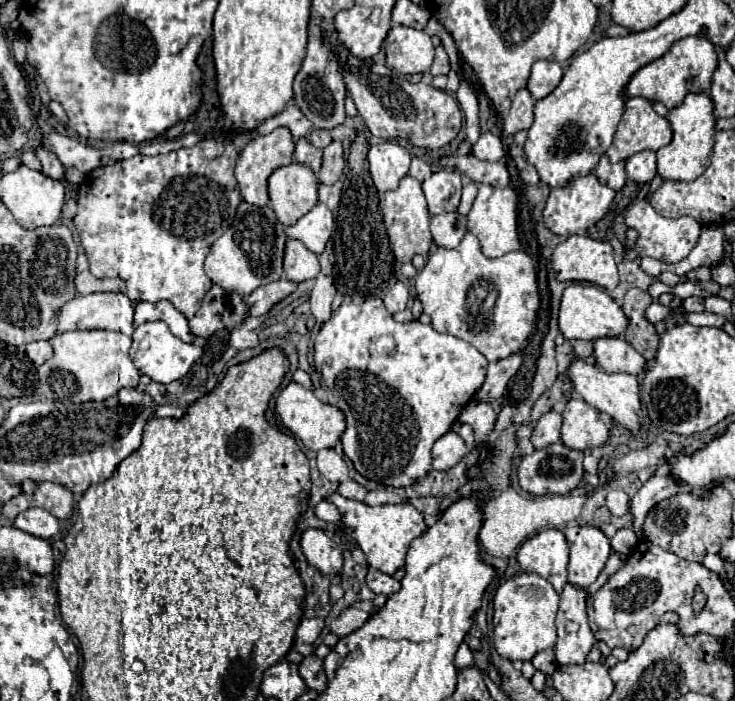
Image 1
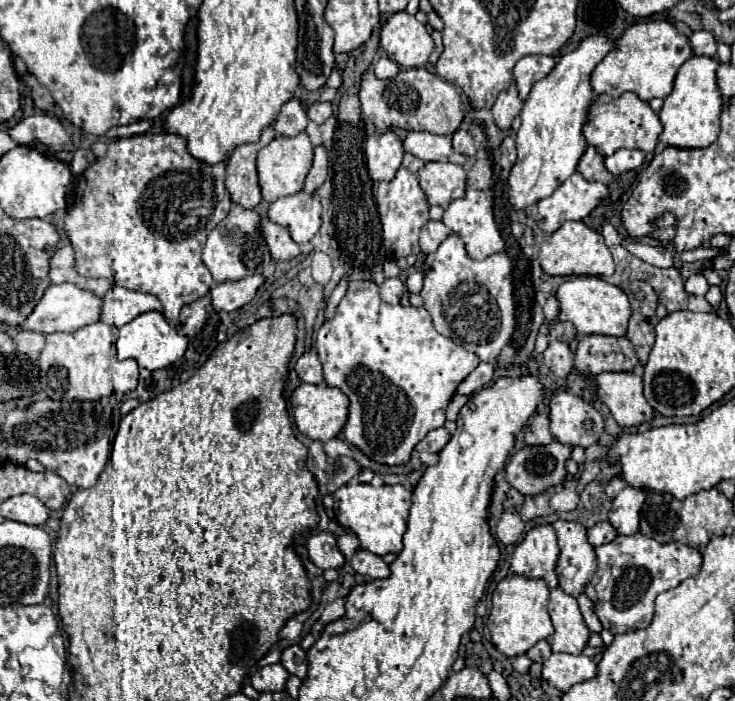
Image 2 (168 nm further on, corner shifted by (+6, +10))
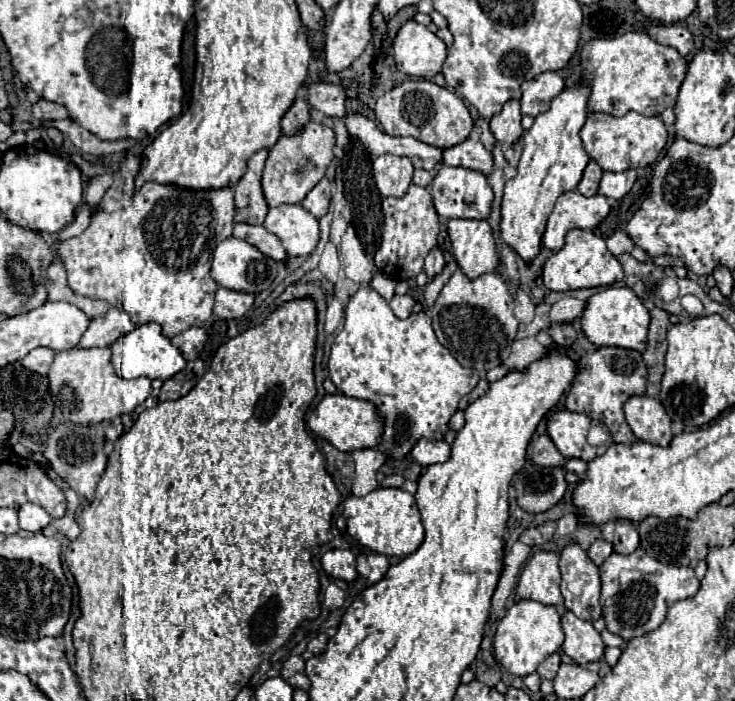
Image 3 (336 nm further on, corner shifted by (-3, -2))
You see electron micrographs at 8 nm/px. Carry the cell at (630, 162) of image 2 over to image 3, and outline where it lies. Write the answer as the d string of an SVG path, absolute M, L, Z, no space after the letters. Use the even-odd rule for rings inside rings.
M634 168L624 170L624 172L604 172L598 194L604 194L606 198L620 200L630 192L636 178L638 178L638 174L636 174Z

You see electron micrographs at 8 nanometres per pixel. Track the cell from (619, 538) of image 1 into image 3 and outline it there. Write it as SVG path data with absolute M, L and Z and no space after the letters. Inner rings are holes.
M596 540L590 548L588 548L588 556L592 558L592 562L596 564L596 566L600 566L610 554L614 552L614 548L612 548L612 544L608 544L606 540Z

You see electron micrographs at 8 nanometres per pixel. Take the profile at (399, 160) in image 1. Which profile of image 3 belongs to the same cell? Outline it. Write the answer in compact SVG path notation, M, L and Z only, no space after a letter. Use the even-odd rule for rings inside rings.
M384 154L376 158L376 172L372 174L382 196L404 196L412 182L412 172L410 158Z

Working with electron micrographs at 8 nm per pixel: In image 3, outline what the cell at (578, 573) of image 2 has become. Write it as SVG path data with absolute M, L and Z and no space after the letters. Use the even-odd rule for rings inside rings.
M570 542L560 552L560 572L562 572L562 596L566 610L574 612L578 618L594 622L602 616L600 606L600 572L598 566L588 558L586 550Z

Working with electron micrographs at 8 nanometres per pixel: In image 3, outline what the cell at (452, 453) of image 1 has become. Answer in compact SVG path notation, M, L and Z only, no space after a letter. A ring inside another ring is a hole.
M420 440L414 448L412 448L412 458L420 464L420 466L432 466L438 462L446 462L450 458L450 444L446 444L444 440L432 442L432 440Z

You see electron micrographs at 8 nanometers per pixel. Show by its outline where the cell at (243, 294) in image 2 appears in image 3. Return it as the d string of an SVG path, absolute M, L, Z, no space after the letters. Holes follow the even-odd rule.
M218 288L216 292L216 304L214 304L214 314L222 320L232 320L232 318L242 318L254 304L254 294L248 292L236 292L228 288Z

